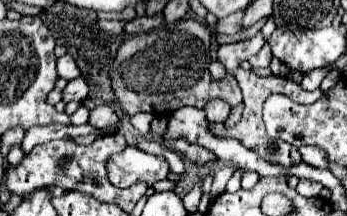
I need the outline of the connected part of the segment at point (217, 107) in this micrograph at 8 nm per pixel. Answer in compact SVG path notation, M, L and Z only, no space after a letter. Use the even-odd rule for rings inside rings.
M216 98L216 100L210 100L204 106L204 110L208 112L208 120L210 122L224 122L228 118L228 114L230 114L230 104L222 102L220 98Z

